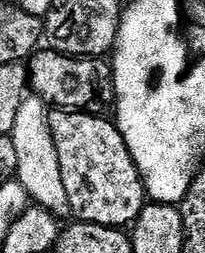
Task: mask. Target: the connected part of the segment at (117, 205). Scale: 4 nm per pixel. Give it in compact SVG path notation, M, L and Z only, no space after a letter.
M57 109L49 112L48 127L58 151L63 186L76 221L128 227L146 204L144 183L115 124L92 111Z

